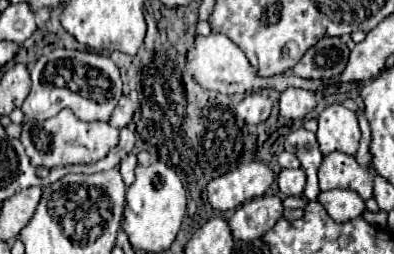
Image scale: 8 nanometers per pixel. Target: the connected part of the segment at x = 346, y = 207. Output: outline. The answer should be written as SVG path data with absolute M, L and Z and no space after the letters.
M331 190L319 194L321 206L335 222L355 220L365 214L365 200L355 190Z

